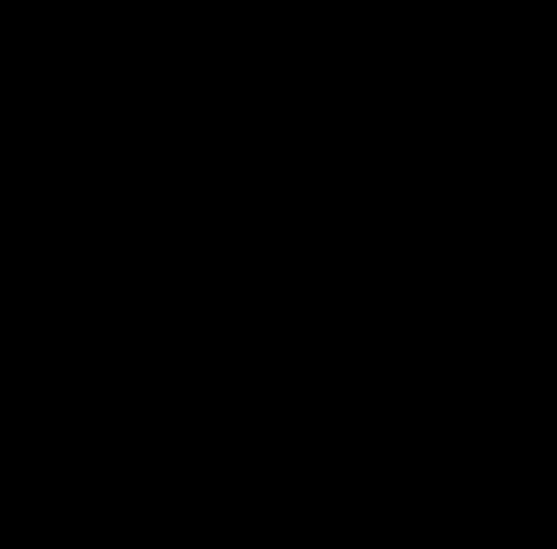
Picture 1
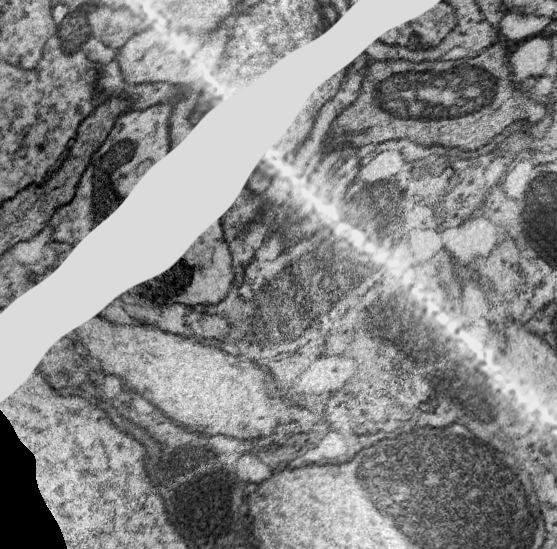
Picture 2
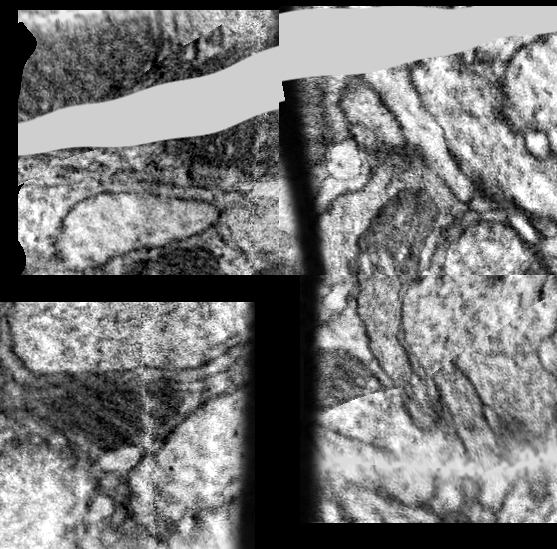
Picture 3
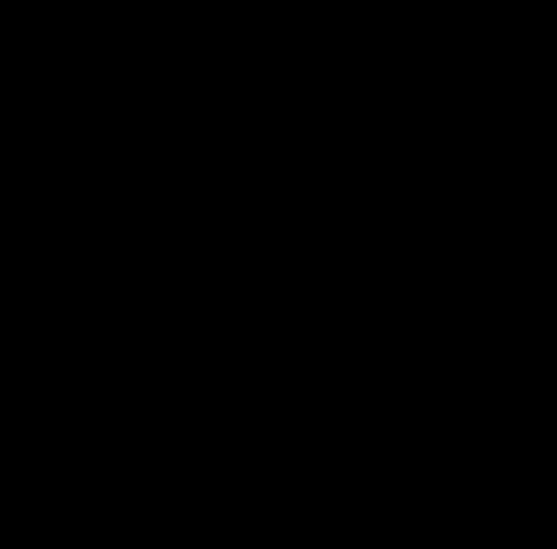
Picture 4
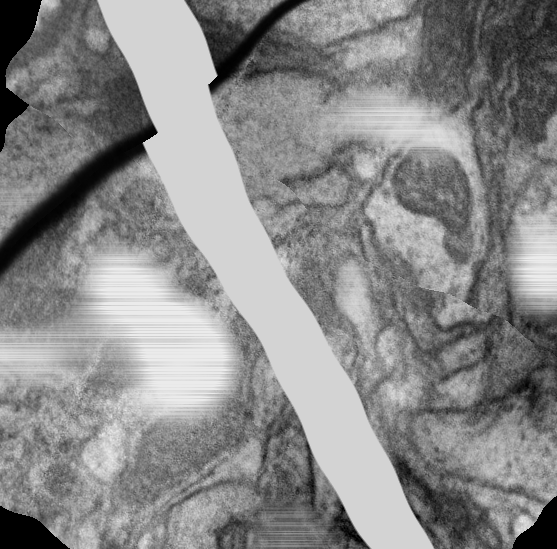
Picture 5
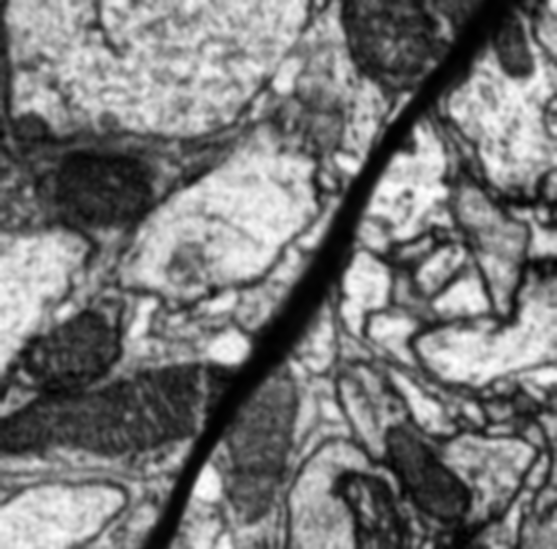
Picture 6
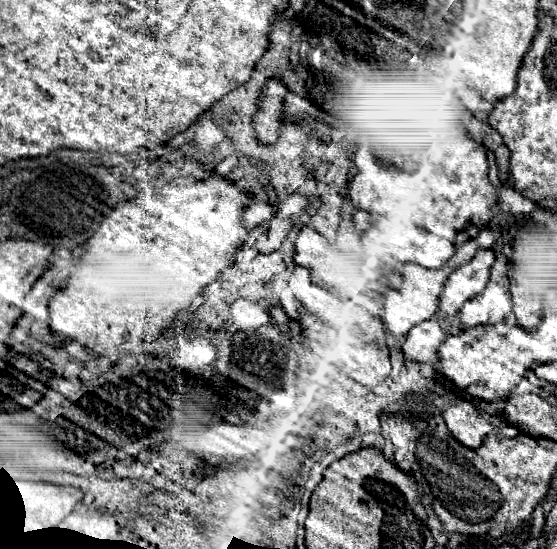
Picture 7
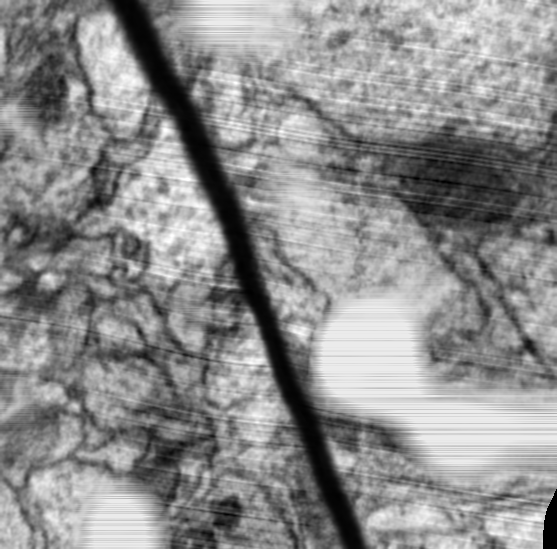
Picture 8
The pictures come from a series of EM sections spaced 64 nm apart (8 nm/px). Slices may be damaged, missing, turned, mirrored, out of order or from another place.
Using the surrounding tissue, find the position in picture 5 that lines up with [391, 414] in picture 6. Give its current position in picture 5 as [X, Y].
[295, 494]

